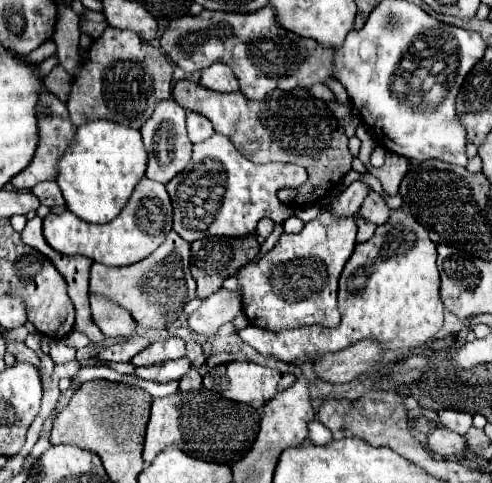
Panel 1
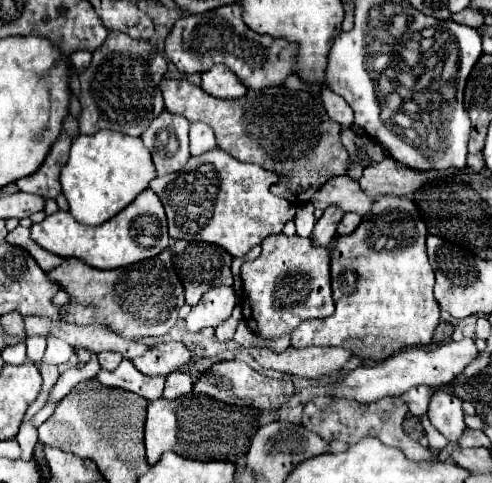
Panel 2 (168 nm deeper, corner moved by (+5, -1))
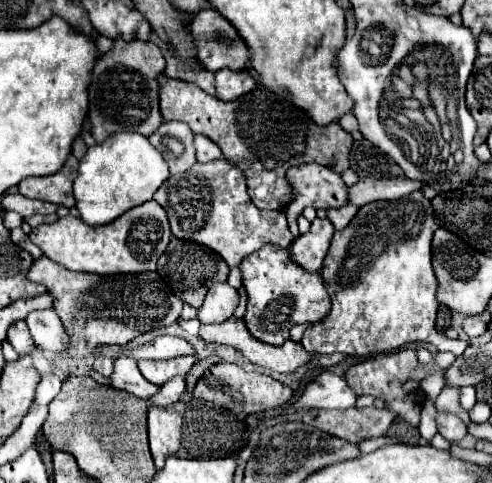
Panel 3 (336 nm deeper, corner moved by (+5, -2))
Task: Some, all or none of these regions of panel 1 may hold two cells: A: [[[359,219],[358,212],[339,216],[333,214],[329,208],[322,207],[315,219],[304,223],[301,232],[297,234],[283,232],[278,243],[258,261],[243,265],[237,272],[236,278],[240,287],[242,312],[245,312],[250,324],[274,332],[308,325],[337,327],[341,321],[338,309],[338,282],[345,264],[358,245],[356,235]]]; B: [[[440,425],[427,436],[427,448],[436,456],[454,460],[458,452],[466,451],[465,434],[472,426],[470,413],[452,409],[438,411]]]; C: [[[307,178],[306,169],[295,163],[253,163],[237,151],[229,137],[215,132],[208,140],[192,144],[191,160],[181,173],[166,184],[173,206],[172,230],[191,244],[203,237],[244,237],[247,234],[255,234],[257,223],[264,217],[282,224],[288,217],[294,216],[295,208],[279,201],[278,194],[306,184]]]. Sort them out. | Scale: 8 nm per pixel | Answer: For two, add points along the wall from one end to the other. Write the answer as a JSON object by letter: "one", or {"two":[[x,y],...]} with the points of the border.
{"A":"one","B":{"two":[[440,425],[452,430],[464,435]]},"C":"one"}

